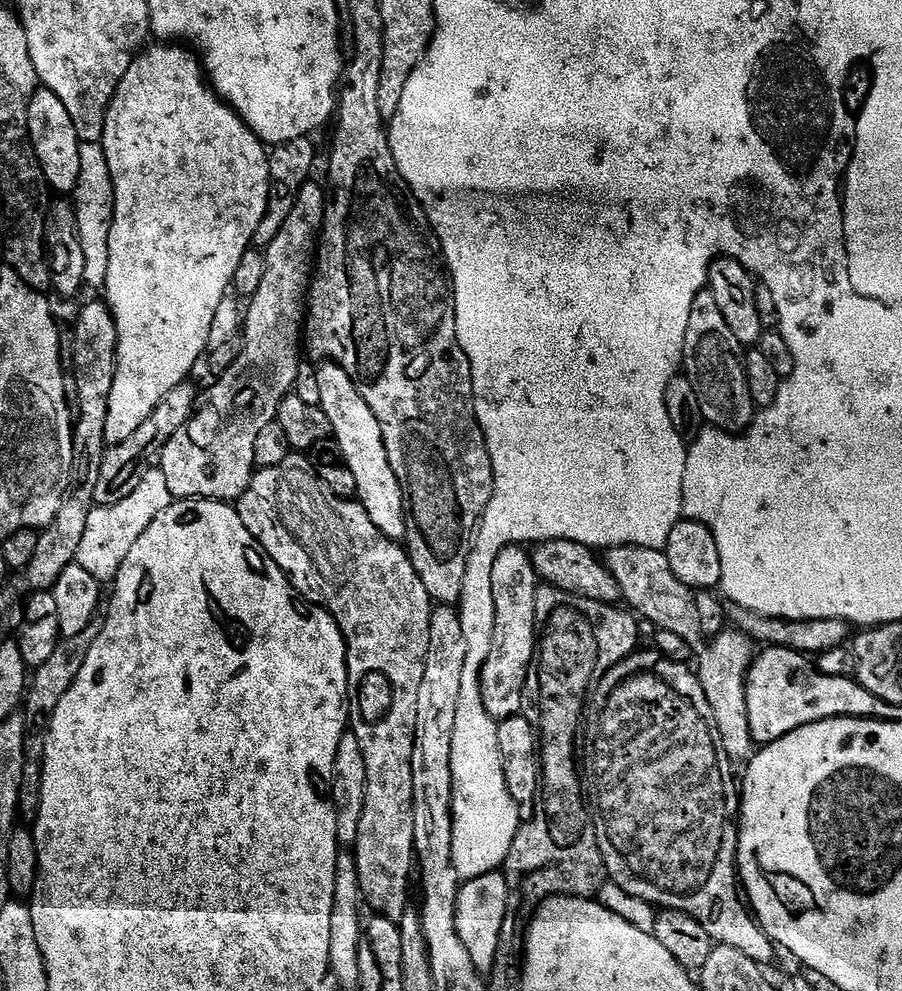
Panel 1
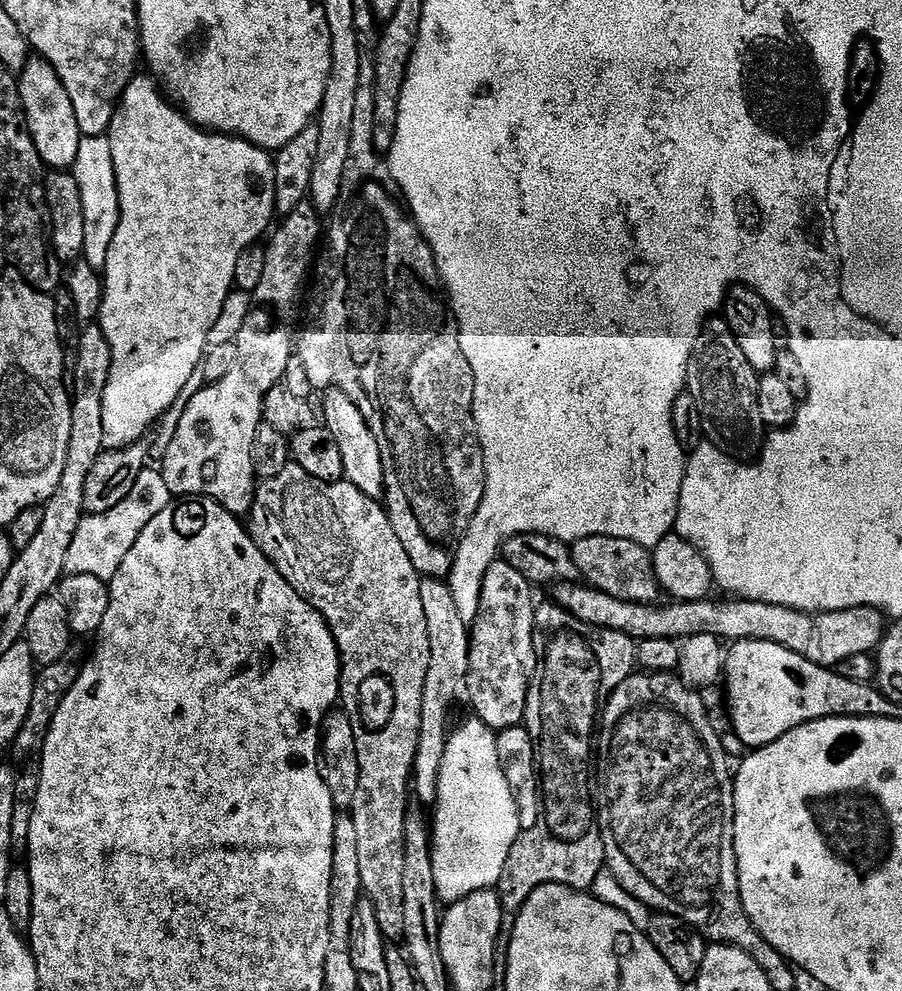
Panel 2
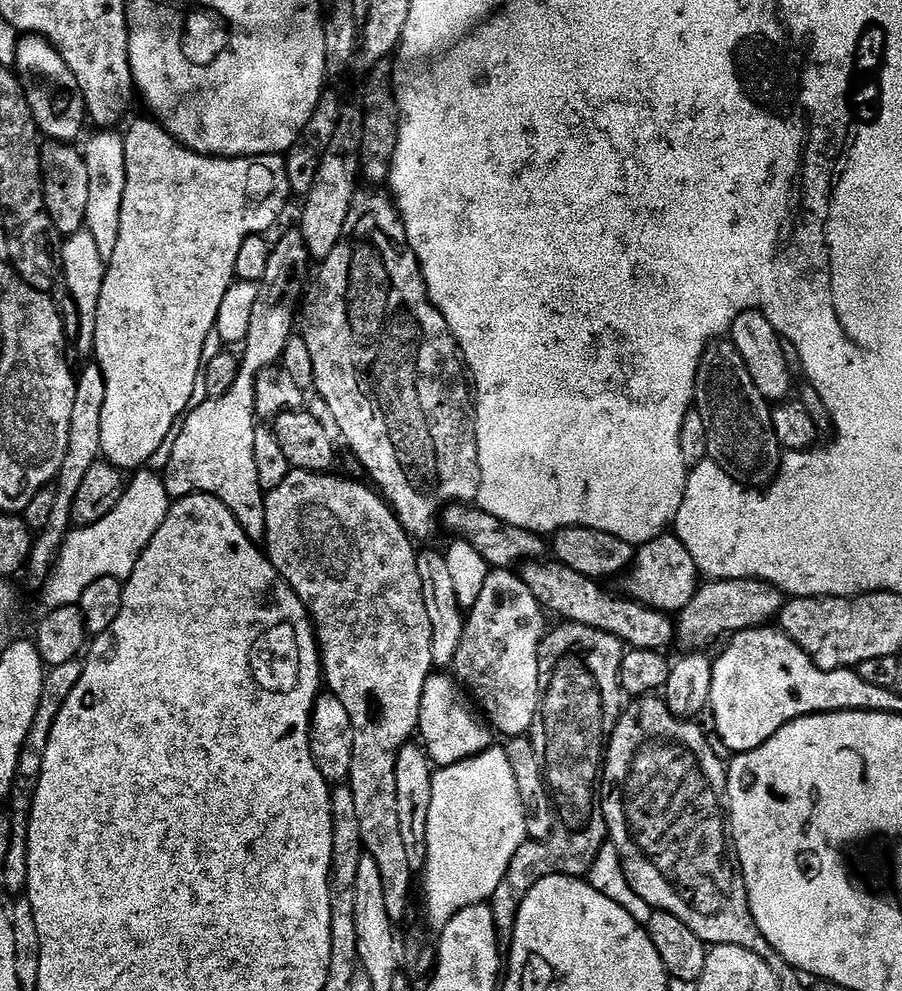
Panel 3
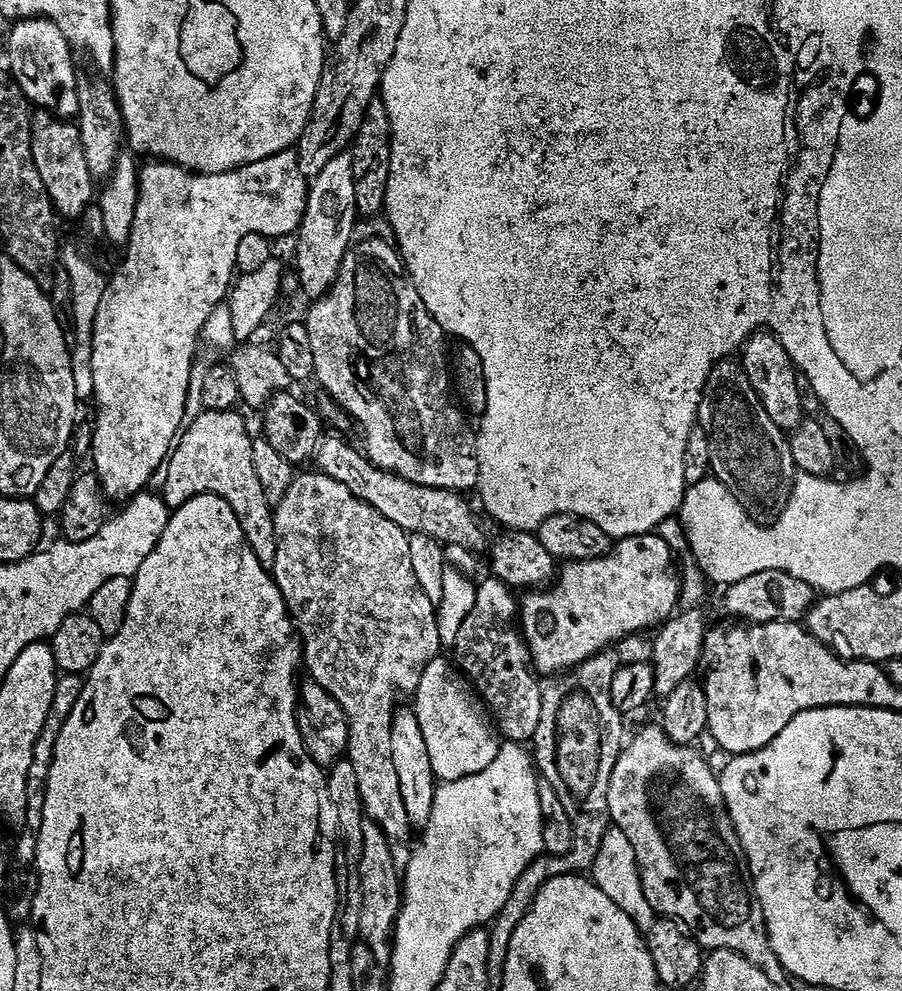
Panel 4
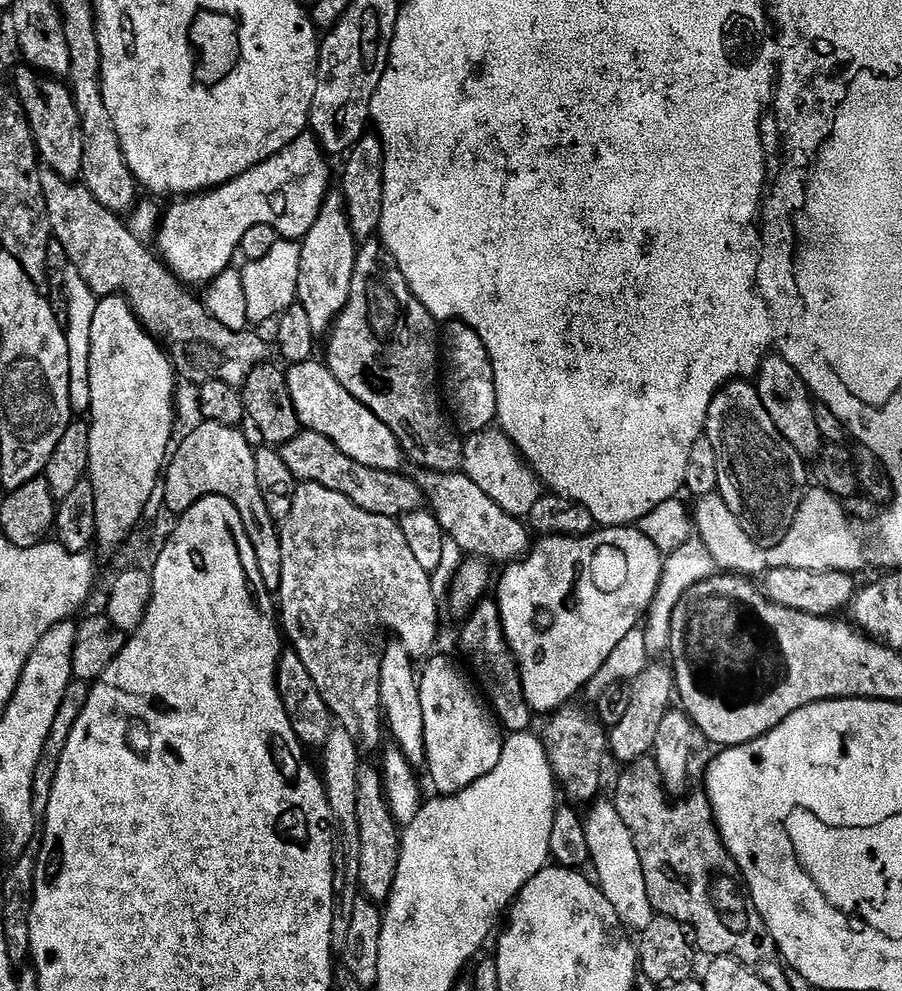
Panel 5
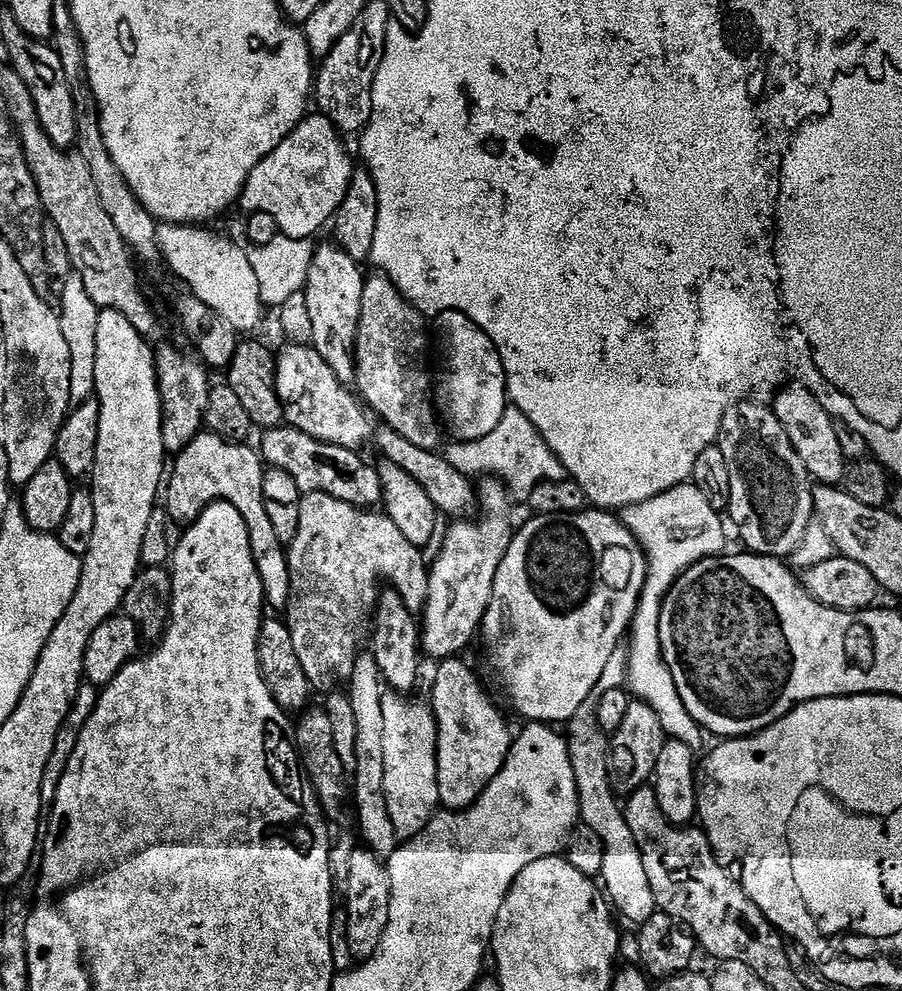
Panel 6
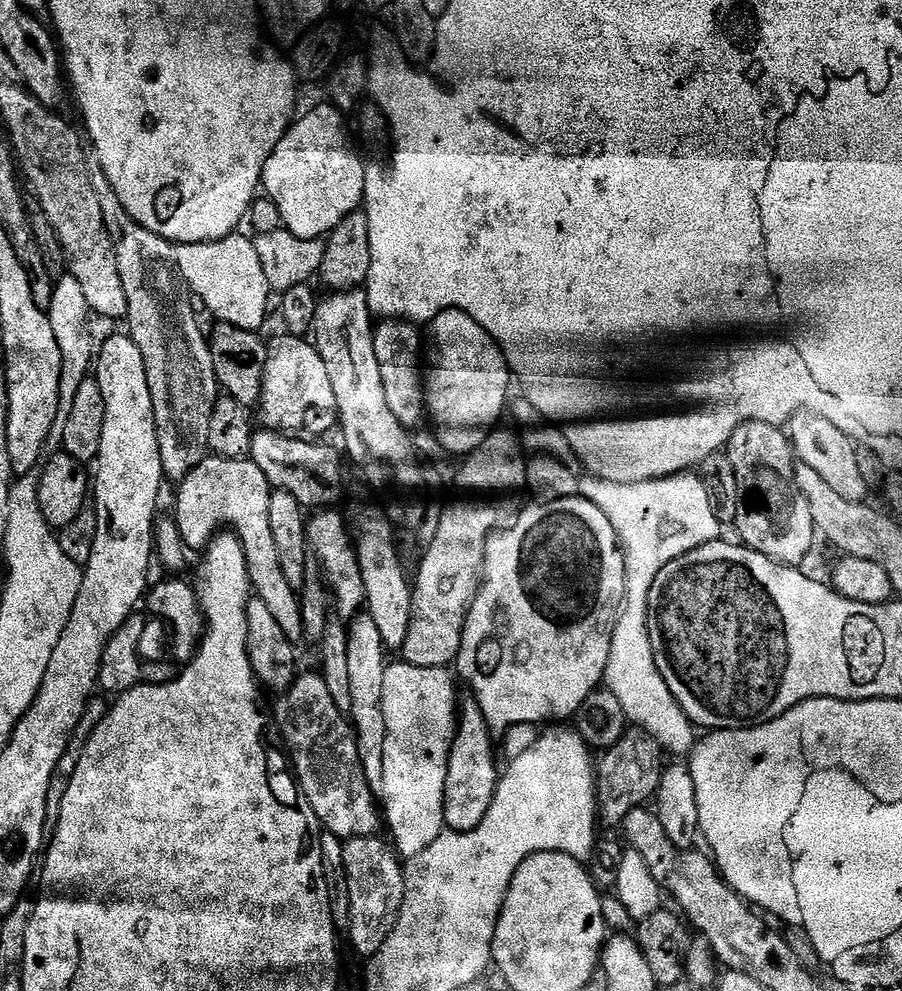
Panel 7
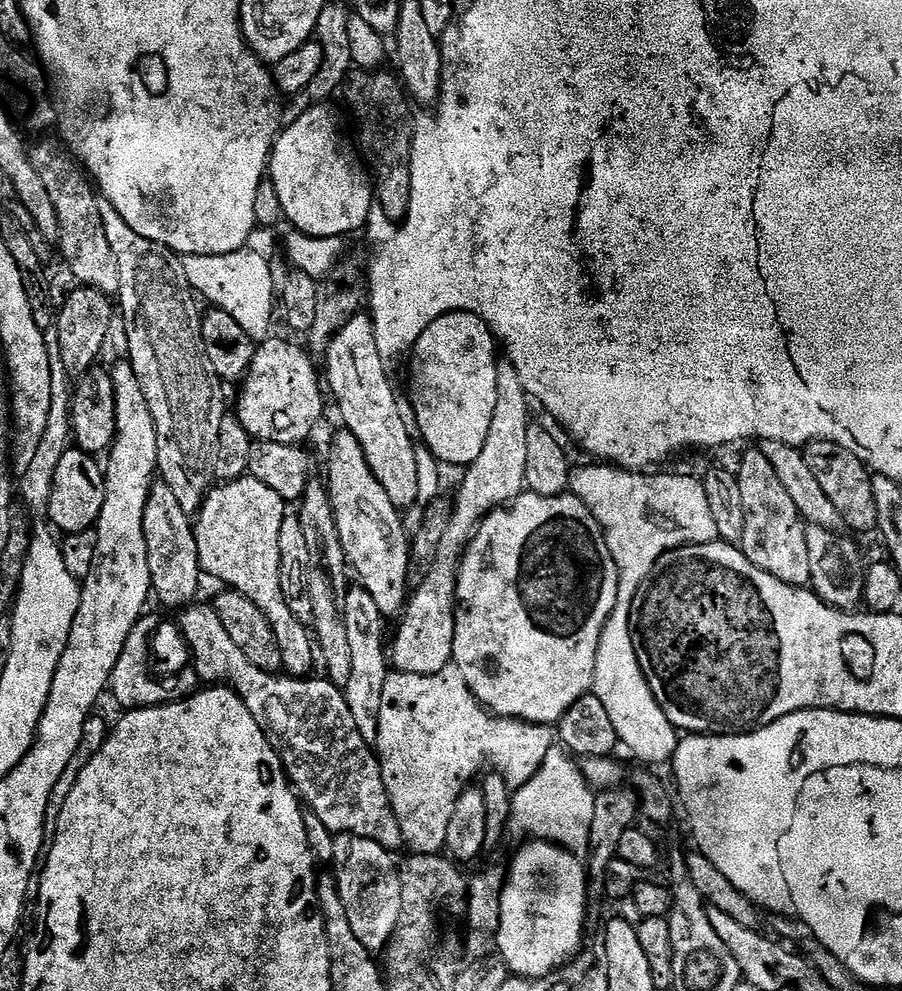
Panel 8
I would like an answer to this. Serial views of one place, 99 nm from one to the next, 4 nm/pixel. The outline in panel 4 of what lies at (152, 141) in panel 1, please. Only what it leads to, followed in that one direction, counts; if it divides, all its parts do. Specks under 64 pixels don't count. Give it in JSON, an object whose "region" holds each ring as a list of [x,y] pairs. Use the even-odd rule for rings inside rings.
{"region":[[[295,151],[279,152],[262,162],[247,164],[236,168],[233,172],[222,174],[197,174],[186,168],[179,168],[176,164],[167,162],[148,162],[139,169],[139,196],[136,212],[132,214],[132,229],[129,240],[123,249],[124,261],[120,269],[105,283],[102,294],[102,306],[98,306],[98,318],[94,322],[94,338],[92,339],[92,365],[94,366],[94,404],[100,409],[96,412],[96,424],[92,434],[92,450],[90,459],[93,460],[94,471],[100,477],[100,484],[104,488],[104,495],[109,501],[120,500],[127,502],[133,496],[139,496],[148,488],[150,478],[163,460],[168,459],[185,423],[184,411],[188,408],[188,391],[193,391],[192,363],[196,360],[196,343],[202,340],[202,333],[206,326],[206,318],[214,314],[214,310],[221,307],[230,295],[230,279],[228,275],[236,272],[238,262],[238,245],[246,234],[262,234],[269,238],[288,236],[299,233],[300,223],[304,220],[304,211],[308,201],[309,177],[302,174],[300,158]]]}

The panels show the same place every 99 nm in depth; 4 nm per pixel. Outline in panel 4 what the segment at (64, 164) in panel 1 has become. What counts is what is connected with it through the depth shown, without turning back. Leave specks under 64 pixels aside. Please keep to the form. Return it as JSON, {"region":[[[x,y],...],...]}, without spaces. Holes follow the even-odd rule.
{"region":[[[43,18],[18,20],[11,27],[7,67],[29,105],[50,112],[61,120],[71,121],[78,117],[78,86],[81,77],[76,76],[76,64],[72,61],[74,49],[69,46],[66,34],[62,34],[62,30],[58,30],[52,20]]]}

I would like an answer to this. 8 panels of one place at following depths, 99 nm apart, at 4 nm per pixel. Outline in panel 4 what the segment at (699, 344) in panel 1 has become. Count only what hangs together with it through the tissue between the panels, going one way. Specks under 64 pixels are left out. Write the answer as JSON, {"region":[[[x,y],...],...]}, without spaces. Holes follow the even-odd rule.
{"region":[[[735,359],[720,360],[710,370],[710,378],[704,387],[700,399],[699,427],[706,430],[710,438],[710,462],[712,463],[711,475],[725,484],[738,498],[744,511],[757,522],[772,522],[785,511],[788,500],[792,497],[792,488],[796,485],[798,473],[794,454],[790,454],[788,445],[789,437],[774,422],[770,422],[770,414],[766,414],[766,406],[754,394],[754,386],[746,378],[743,363]]]}

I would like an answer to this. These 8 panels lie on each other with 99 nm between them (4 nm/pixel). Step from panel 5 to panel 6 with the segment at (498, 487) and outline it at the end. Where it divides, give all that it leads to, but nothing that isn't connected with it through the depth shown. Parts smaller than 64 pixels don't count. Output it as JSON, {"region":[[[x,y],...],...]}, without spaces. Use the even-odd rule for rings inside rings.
{"region":[[[510,404],[504,409],[502,421],[485,438],[454,442],[443,449],[444,460],[469,478],[491,476],[502,481],[515,503],[526,504],[530,494],[546,481],[569,479],[568,471],[561,460],[550,450],[541,432],[526,417],[522,410]]]}

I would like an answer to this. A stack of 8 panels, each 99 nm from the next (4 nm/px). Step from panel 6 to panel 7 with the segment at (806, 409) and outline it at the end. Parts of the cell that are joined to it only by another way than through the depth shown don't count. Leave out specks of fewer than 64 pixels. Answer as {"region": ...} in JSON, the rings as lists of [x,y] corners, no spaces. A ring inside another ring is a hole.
{"region":[[[795,412],[786,425],[786,435],[791,443],[795,459],[801,464],[810,466],[816,471],[846,502],[855,504],[865,503],[870,496],[870,489],[862,480],[862,475],[857,467],[856,446],[847,436],[843,428],[834,426],[834,422],[826,422],[813,412]]]}

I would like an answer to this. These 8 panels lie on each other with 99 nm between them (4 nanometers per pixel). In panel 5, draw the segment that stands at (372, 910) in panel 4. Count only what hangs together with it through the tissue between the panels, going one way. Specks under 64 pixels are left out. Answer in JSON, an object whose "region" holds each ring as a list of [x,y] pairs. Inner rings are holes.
{"region":[[[368,762],[361,763],[358,770],[358,874],[361,893],[377,906],[387,902],[392,893],[394,874],[398,870],[401,835],[401,829],[392,817],[388,798],[384,795],[384,777],[381,769]]]}

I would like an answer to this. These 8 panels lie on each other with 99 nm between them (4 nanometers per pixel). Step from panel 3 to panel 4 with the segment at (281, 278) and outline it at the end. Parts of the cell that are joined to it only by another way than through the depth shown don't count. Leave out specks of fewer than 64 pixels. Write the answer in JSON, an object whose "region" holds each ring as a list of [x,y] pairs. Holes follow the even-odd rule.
{"region":[[[204,410],[192,425],[189,423],[183,429],[168,457],[170,474],[167,475],[162,495],[164,503],[172,510],[182,507],[196,496],[221,496],[234,510],[242,526],[242,534],[254,550],[258,562],[270,570],[278,554],[276,514],[274,505],[266,502],[266,490],[262,490],[262,485],[258,483],[258,473],[254,470],[253,433],[248,433],[248,424],[238,413],[236,410]]]}

